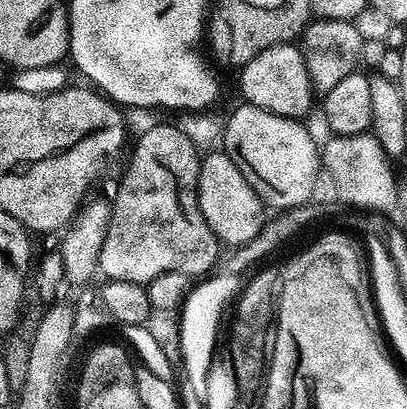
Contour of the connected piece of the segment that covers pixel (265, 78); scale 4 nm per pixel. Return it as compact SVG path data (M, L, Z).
M284 44L265 48L265 52L255 54L253 60L245 63L238 74L239 90L243 93L242 101L246 105L268 110L277 116L306 119L306 114L311 110L313 87L309 72L305 68L303 51L298 45Z

